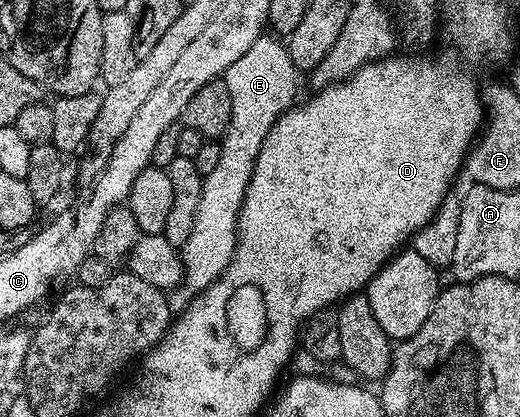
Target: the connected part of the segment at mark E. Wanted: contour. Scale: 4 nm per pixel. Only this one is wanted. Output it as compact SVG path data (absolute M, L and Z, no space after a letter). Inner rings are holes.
M262 34L243 57L239 57L231 69L223 76L227 85L227 93L231 93L231 121L224 135L220 136L219 161L215 170L203 177L203 193L199 193L199 209L195 212L195 225L191 228L191 237L180 247L181 263L185 266L185 276L181 284L168 292L169 305L173 313L180 313L201 291L207 290L227 269L237 248L237 222L241 216L241 206L247 193L247 185L251 181L251 173L255 169L255 161L259 157L259 149L263 149L263 141L267 141L267 133L275 125L275 121L290 107L294 106L297 95L297 75L299 69L291 61L288 46L280 38L272 34Z

